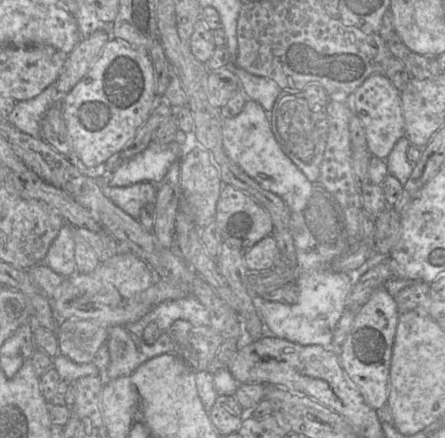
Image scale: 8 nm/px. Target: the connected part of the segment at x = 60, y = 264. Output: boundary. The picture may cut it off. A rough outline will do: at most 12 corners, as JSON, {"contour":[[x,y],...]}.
{"contour":[[64,224],[43,263],[63,278],[77,273],[75,241]]}

